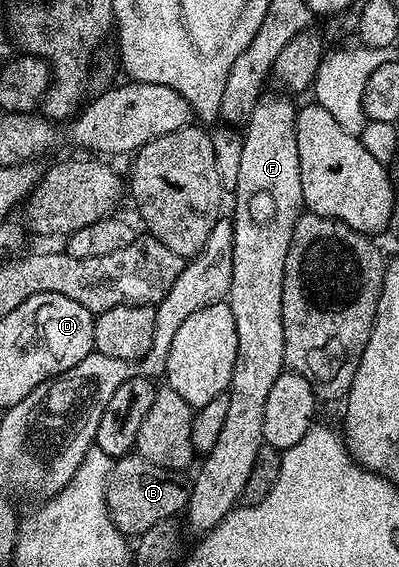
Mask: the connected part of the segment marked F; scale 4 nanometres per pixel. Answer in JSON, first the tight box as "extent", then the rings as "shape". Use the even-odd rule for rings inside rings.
{"extent":[187,97,305,532],"shape":[[[262,97],[258,101],[257,106],[251,112],[249,121],[243,127],[243,137],[241,138],[242,154],[239,156],[239,176],[235,197],[233,202],[233,214],[231,213],[231,221],[233,223],[233,267],[231,268],[231,288],[229,289],[228,303],[231,312],[235,316],[235,332],[237,333],[237,355],[235,356],[235,368],[233,375],[229,381],[227,400],[227,416],[223,423],[223,433],[219,435],[219,441],[216,442],[215,448],[211,448],[211,452],[204,459],[205,462],[201,467],[198,465],[197,479],[191,482],[189,491],[189,505],[187,507],[187,515],[189,514],[189,526],[193,530],[201,530],[200,532],[208,532],[214,530],[224,518],[235,509],[242,501],[241,493],[243,488],[247,488],[247,479],[251,476],[251,468],[255,464],[255,456],[259,456],[259,448],[265,445],[265,437],[263,436],[263,408],[267,408],[267,392],[271,392],[271,384],[275,384],[275,380],[286,369],[285,364],[285,341],[283,340],[283,276],[285,275],[285,261],[287,260],[287,252],[291,248],[291,236],[295,232],[295,224],[300,220],[305,201],[303,200],[303,184],[301,183],[301,173],[299,172],[299,144],[295,140],[295,120],[297,119],[298,107],[293,106],[294,99],[289,98],[268,98]]]}

